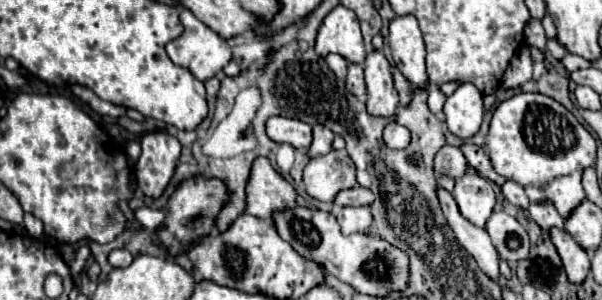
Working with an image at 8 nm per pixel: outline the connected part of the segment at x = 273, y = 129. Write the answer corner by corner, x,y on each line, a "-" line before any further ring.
272,116
266,122
266,132
274,142
286,142
294,148
308,148
312,144
312,128
306,122
298,122
294,118

